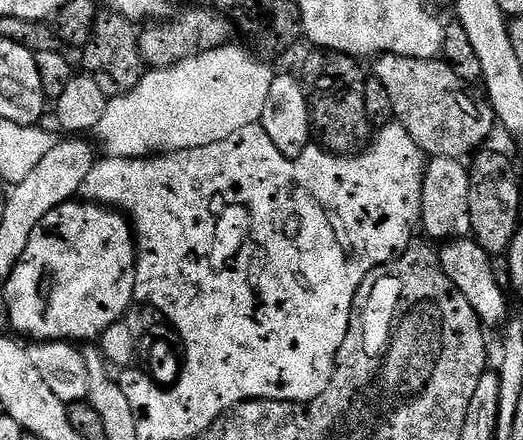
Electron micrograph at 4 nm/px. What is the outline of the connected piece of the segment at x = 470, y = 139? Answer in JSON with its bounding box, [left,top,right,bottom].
[373,53,496,159]

